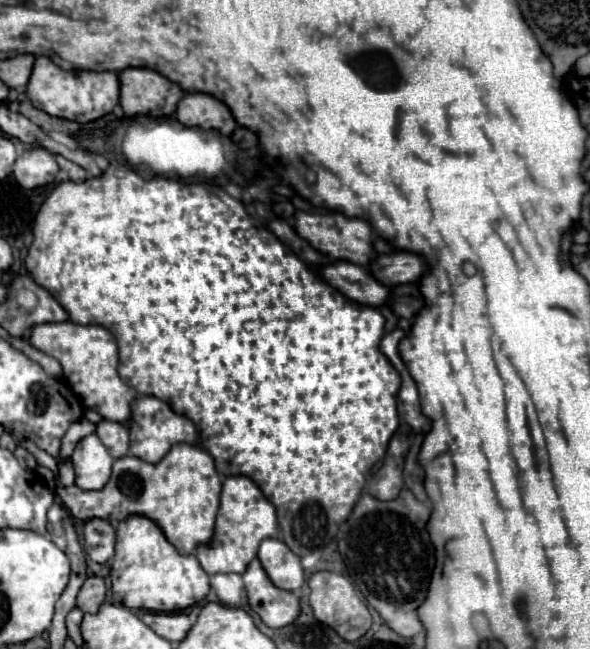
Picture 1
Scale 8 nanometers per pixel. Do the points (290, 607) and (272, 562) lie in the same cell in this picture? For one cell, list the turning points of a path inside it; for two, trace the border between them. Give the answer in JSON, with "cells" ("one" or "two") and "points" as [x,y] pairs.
{"cells":"two","points":[[257,558],[260,560],[264,571],[268,574],[270,581],[274,582],[274,585],[277,585],[280,589],[296,592]]}

